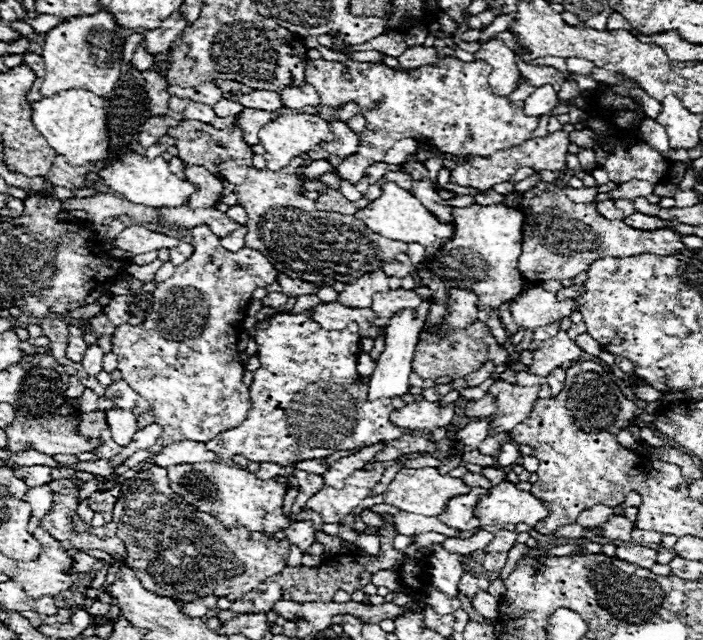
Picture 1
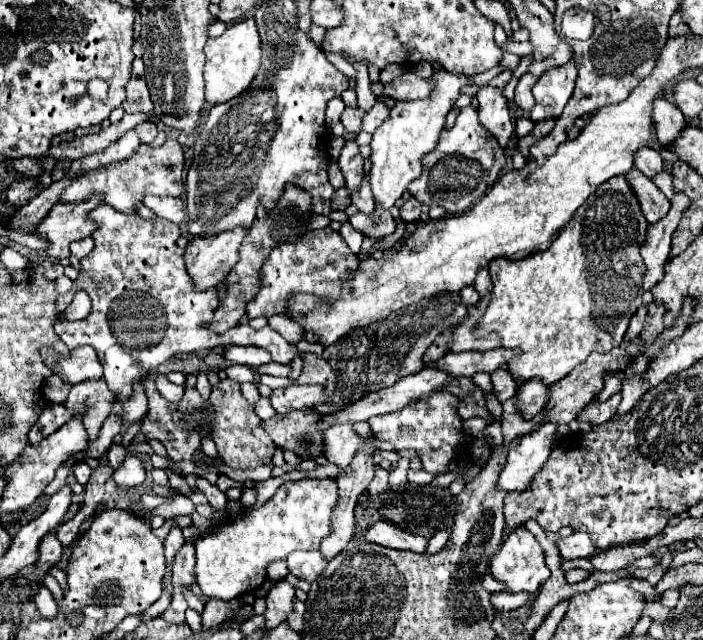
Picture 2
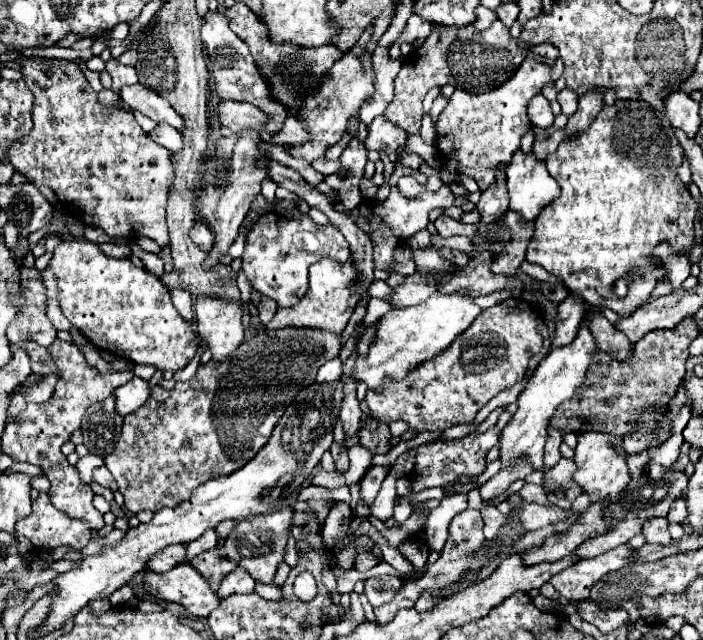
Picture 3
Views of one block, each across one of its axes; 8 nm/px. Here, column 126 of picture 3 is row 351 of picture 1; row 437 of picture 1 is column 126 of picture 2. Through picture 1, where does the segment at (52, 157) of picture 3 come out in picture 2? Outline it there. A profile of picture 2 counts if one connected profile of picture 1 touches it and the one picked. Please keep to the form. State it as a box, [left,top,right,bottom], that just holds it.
[58,138,186,216]

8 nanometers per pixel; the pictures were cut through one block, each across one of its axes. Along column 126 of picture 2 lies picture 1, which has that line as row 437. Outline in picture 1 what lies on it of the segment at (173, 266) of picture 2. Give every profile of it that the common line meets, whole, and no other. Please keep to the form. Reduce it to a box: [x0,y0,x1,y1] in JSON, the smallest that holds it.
[206,312,402,466]

